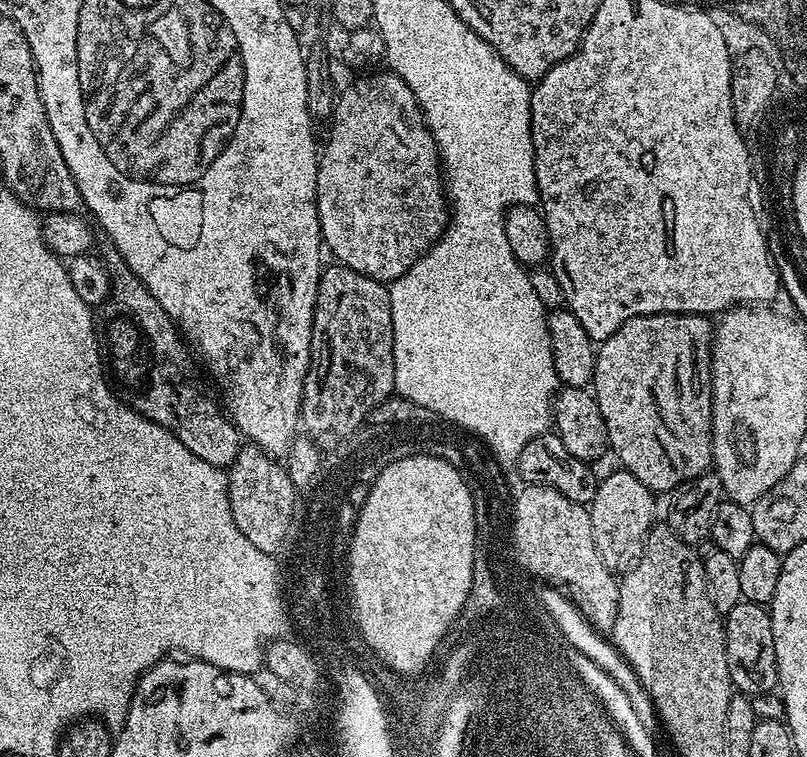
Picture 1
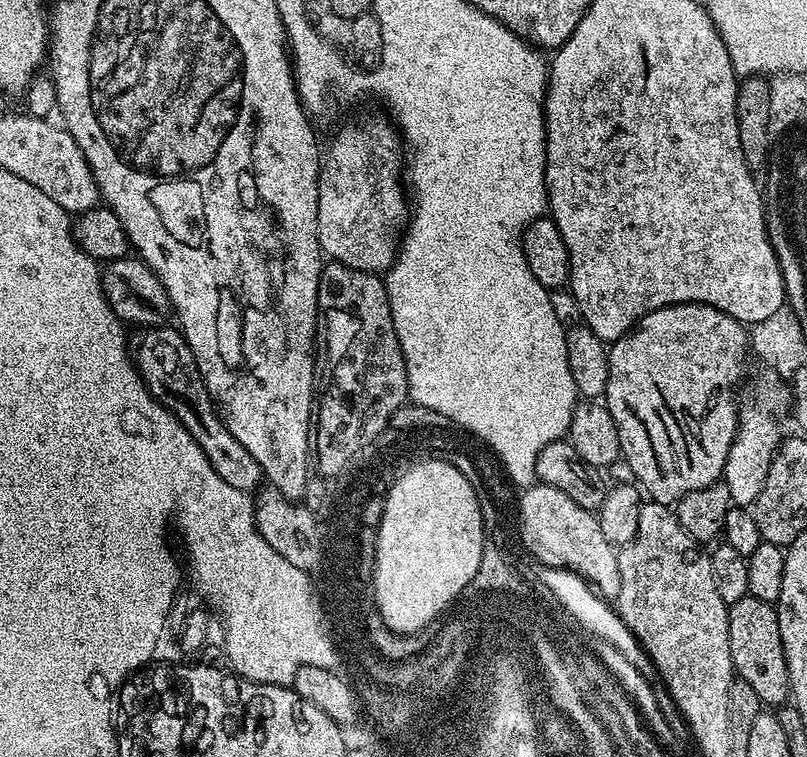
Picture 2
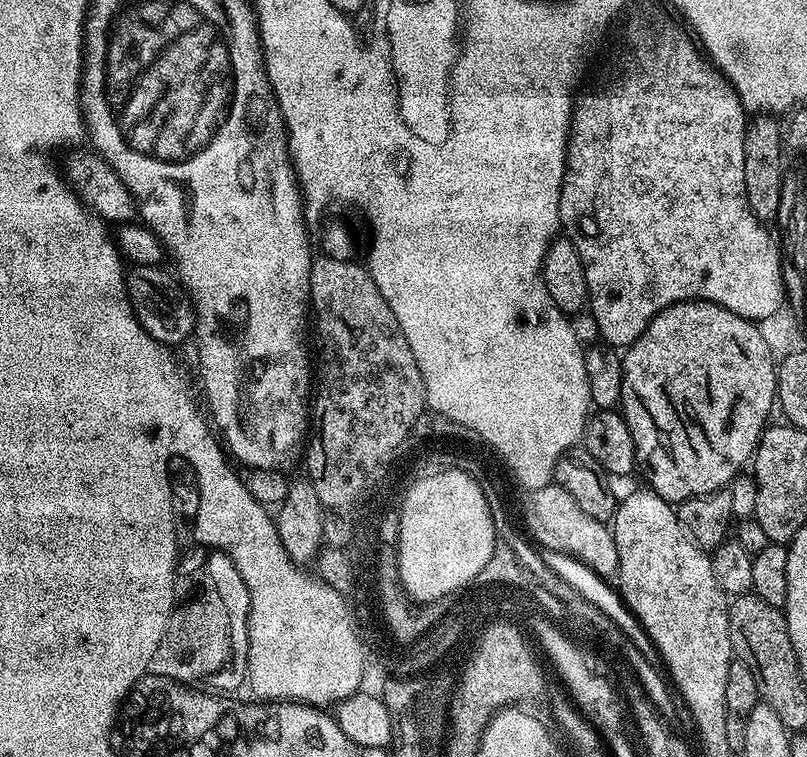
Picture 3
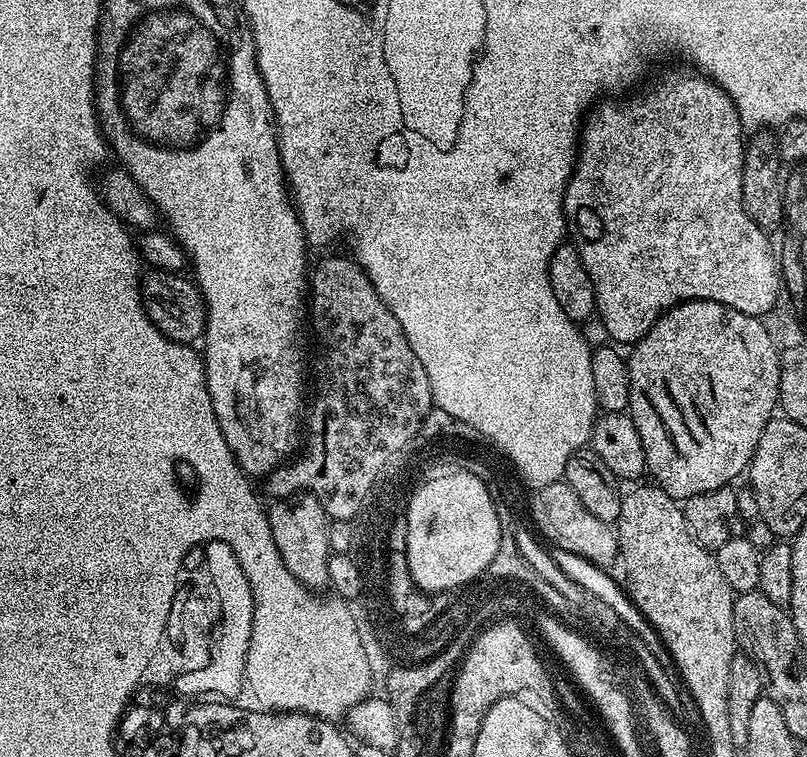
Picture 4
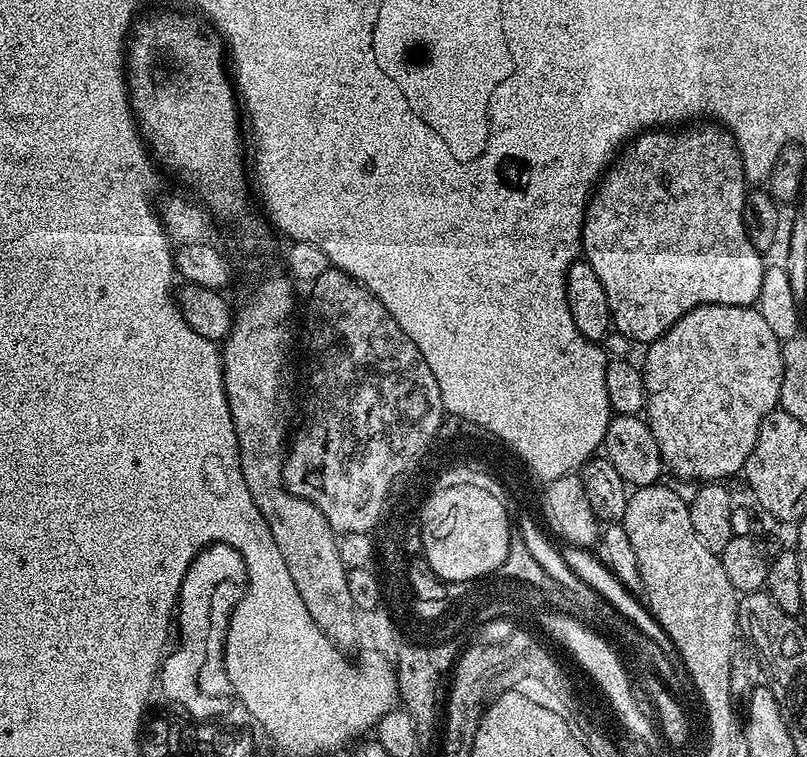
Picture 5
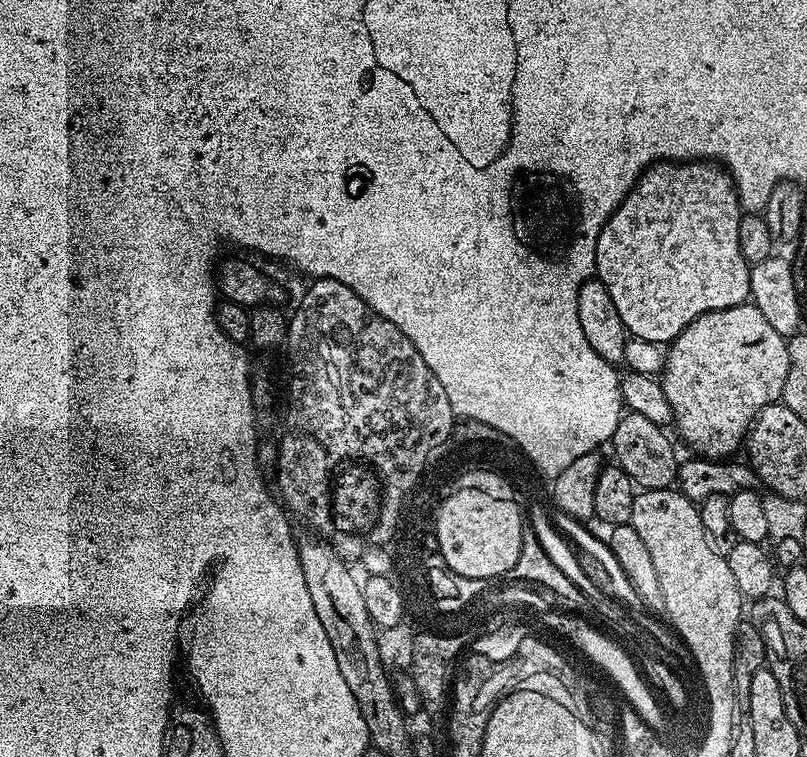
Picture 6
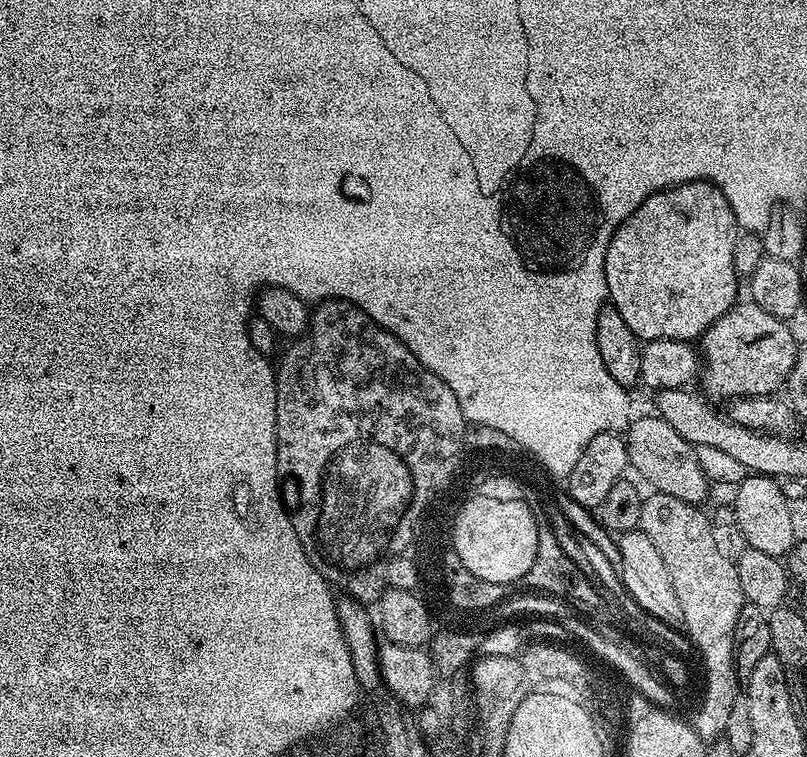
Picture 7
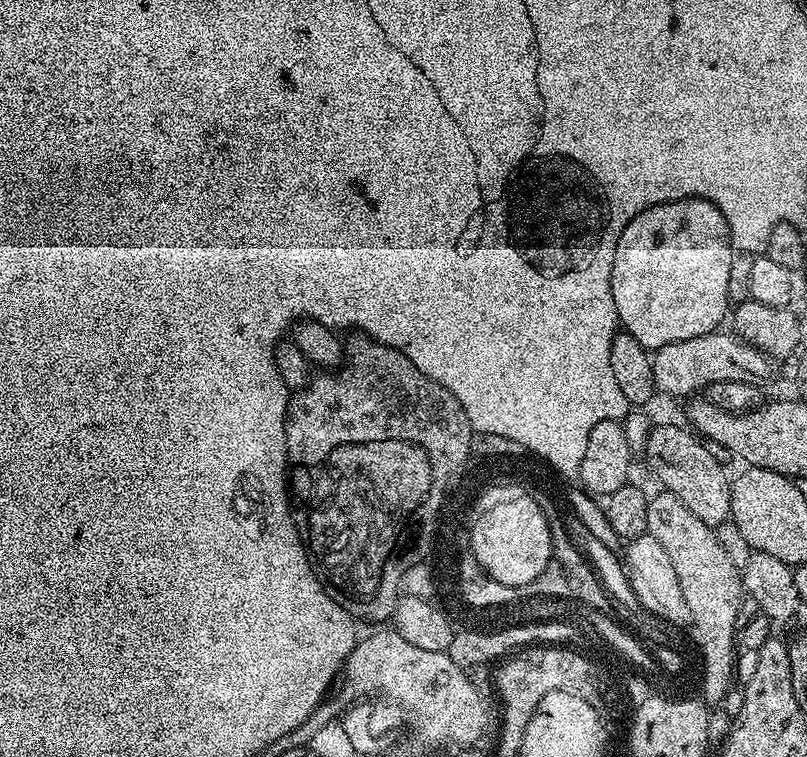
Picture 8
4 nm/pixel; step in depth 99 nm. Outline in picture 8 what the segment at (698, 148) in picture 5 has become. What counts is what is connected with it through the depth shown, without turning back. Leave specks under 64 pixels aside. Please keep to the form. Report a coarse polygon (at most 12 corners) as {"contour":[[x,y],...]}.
{"contour":[[642,210],[614,250],[619,327],[649,350],[730,312],[726,218]]}

